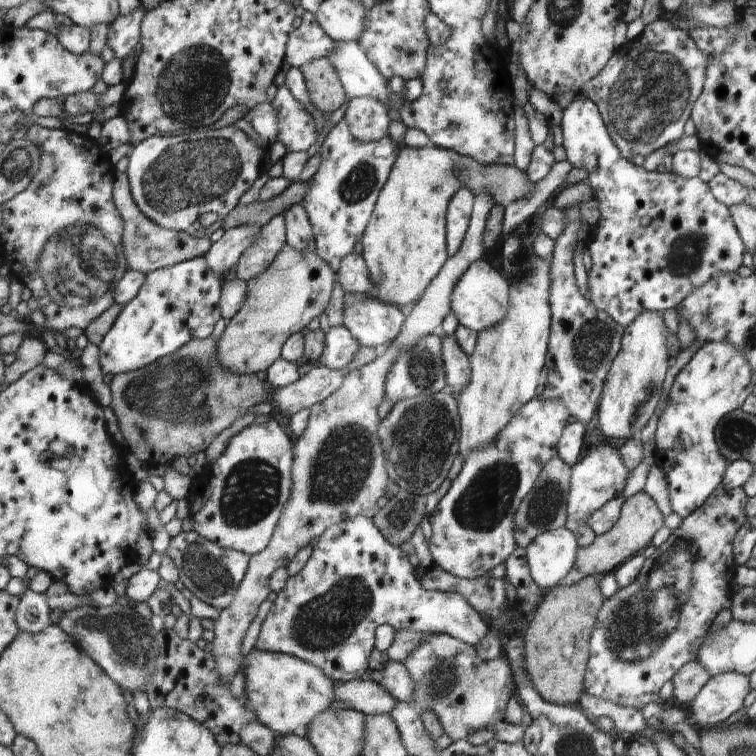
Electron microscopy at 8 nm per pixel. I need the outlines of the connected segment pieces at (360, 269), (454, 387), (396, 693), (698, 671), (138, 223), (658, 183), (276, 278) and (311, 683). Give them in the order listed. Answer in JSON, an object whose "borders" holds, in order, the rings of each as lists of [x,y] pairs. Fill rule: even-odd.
{"borders":[[[[350,254],[340,262],[338,276],[345,294],[372,294],[373,280],[361,254]]],[[[455,336],[444,337],[444,366],[446,367],[447,389],[454,394],[462,392],[471,379],[469,356],[466,356]]],[[[387,660],[383,668],[382,688],[390,692],[397,701],[409,704],[414,701],[414,682],[410,672],[401,662]]],[[[690,661],[675,672],[671,681],[674,689],[672,697],[686,707],[698,696],[698,691],[708,682],[710,674],[698,661]]],[[[117,171],[115,173],[115,188],[114,188],[115,205],[118,207],[120,214],[123,217],[123,233],[122,233],[122,246],[124,248],[124,254],[127,256],[128,269],[138,270],[144,274],[152,272],[159,268],[166,268],[174,266],[182,261],[188,259],[198,258],[208,252],[208,249],[212,246],[212,240],[210,237],[194,238],[192,235],[187,234],[186,231],[166,230],[156,226],[148,216],[144,216],[130,192],[130,185],[128,177],[125,173]],[[150,250],[160,250],[164,252],[162,258],[158,260],[150,260]]],[[[576,97],[572,100],[572,104],[562,110],[560,128],[566,159],[572,167],[588,172],[587,182],[592,187],[593,198],[600,202],[600,218],[593,227],[594,237],[586,244],[592,258],[592,267],[588,271],[590,291],[587,293],[599,311],[611,315],[620,326],[630,326],[640,317],[642,310],[663,313],[677,308],[688,294],[713,277],[738,272],[746,244],[736,230],[731,210],[712,194],[708,183],[700,177],[687,179],[668,171],[646,171],[630,160],[622,160],[623,154],[612,142],[606,121],[592,99]]],[[[286,245],[279,257],[281,260],[270,263],[260,276],[247,281],[244,304],[220,337],[218,364],[232,374],[252,375],[268,370],[281,357],[284,342],[292,334],[301,333],[330,302],[336,274],[315,250],[300,252]]],[[[252,648],[244,656],[245,689],[243,695],[250,700],[256,721],[264,723],[274,734],[296,734],[306,730],[312,718],[334,705],[334,682],[320,667],[304,659],[282,652]]]]}

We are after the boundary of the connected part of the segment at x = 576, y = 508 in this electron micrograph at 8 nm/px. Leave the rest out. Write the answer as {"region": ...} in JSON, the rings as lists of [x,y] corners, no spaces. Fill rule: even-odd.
{"region":[[[608,444],[597,447],[572,468],[572,484],[571,492],[568,494],[565,527],[575,534],[580,547],[584,548],[595,542],[597,536],[588,526],[588,518],[604,504],[616,498],[618,494],[622,494],[626,478],[628,478],[628,469],[624,466],[623,458],[620,458],[620,451]]]}

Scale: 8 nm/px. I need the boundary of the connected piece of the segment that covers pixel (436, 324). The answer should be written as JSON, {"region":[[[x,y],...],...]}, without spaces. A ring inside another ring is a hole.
{"region":[[[476,193],[475,210],[472,210],[467,236],[459,252],[448,258],[439,276],[406,312],[406,321],[399,336],[385,346],[372,362],[358,370],[345,371],[342,386],[309,408],[306,430],[296,439],[296,490],[292,490],[292,502],[288,502],[284,518],[279,518],[280,530],[276,530],[272,546],[251,555],[247,574],[240,582],[234,600],[214,620],[210,654],[214,656],[214,666],[222,684],[228,686],[232,676],[238,672],[242,638],[256,618],[260,604],[270,594],[268,578],[272,572],[286,568],[300,548],[320,538],[330,526],[356,516],[371,519],[379,512],[376,502],[386,494],[388,486],[387,455],[380,442],[378,418],[378,406],[384,401],[384,382],[387,382],[392,364],[402,352],[410,350],[424,336],[439,332],[444,318],[451,312],[452,290],[455,290],[468,266],[487,254],[483,248],[483,235],[493,205],[494,200],[489,194]]]}

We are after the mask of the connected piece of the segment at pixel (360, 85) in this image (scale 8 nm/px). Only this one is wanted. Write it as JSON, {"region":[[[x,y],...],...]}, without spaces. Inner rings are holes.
{"region":[[[335,42],[336,48],[332,54],[328,54],[328,60],[332,66],[336,67],[336,74],[339,74],[340,82],[343,83],[344,90],[347,90],[348,98],[370,97],[378,102],[382,102],[387,107],[390,120],[401,120],[399,110],[394,110],[390,106],[389,80],[386,80],[372,61],[366,56],[365,51],[357,42]]]}

